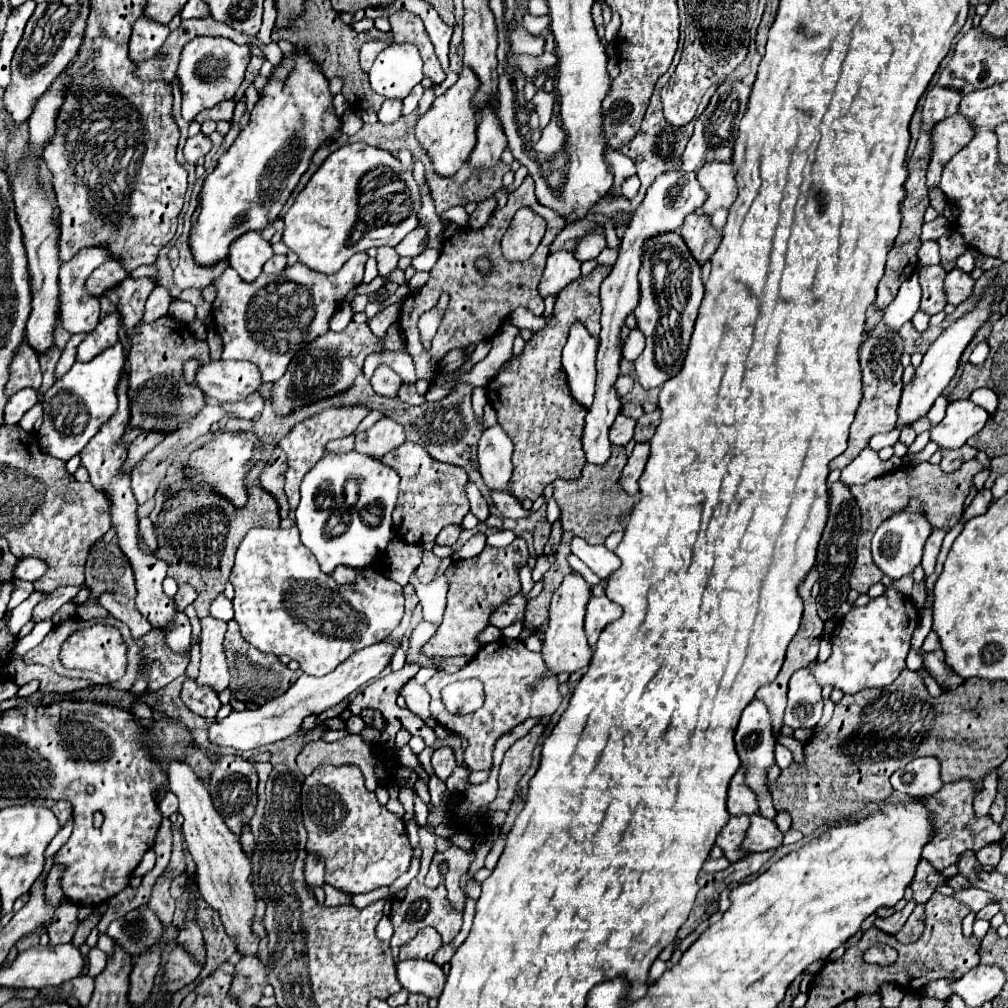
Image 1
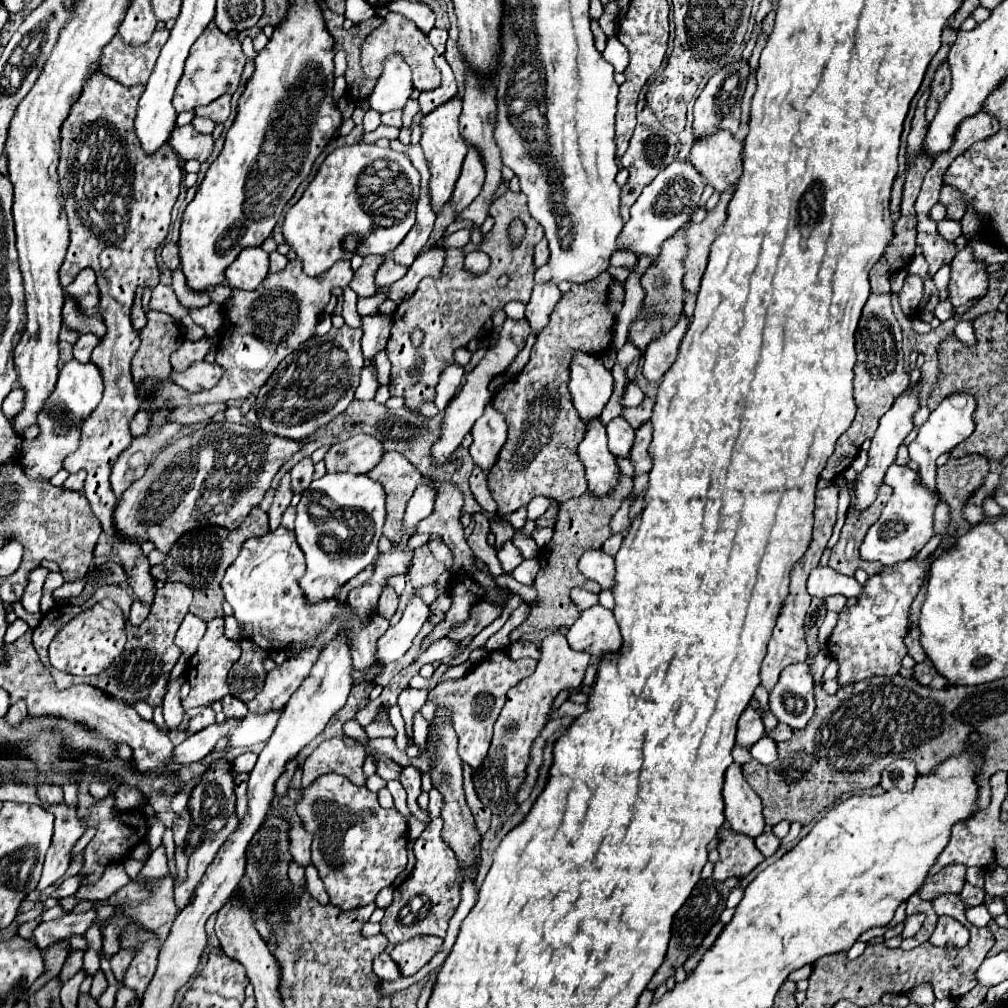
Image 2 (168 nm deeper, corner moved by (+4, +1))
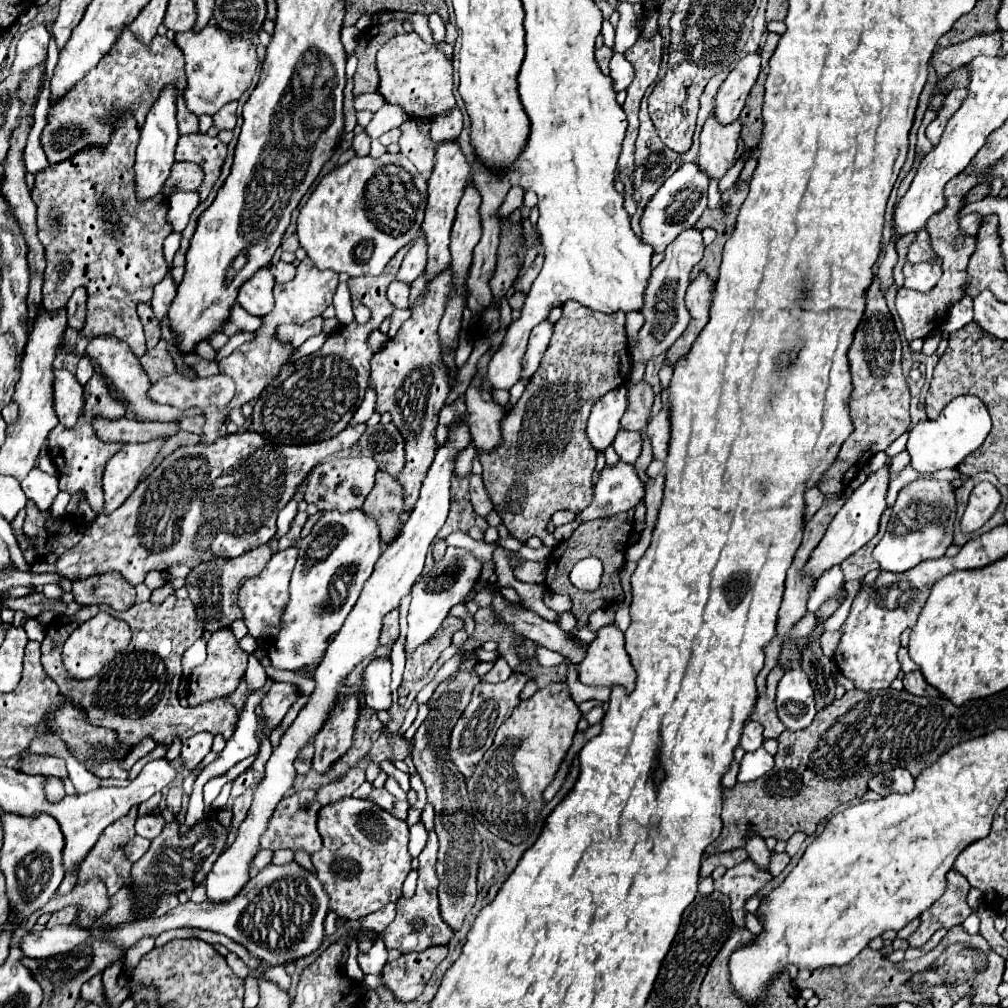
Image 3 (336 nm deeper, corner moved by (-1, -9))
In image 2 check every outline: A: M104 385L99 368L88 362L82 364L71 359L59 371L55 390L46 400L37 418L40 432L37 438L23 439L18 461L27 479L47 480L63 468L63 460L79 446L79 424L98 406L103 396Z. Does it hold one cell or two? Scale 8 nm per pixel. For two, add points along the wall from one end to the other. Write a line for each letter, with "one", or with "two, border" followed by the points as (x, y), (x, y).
A: one

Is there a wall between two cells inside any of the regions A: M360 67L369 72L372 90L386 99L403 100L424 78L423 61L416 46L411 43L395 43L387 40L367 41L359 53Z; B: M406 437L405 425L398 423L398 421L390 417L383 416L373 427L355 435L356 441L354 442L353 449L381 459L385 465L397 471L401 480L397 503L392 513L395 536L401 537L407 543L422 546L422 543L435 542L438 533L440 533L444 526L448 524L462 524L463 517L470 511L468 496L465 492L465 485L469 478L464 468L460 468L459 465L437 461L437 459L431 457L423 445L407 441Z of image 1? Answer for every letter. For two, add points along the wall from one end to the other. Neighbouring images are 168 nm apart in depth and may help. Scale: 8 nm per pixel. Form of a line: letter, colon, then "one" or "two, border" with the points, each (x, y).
A: two, border (390, 41), (375, 57), (369, 72)
B: two, border (407, 441), (389, 450), (380, 458)

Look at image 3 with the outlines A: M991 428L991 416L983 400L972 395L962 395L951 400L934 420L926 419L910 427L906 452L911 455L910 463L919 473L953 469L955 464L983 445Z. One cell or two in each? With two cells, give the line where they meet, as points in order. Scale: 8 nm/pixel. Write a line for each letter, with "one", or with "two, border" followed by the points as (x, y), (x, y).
A: one

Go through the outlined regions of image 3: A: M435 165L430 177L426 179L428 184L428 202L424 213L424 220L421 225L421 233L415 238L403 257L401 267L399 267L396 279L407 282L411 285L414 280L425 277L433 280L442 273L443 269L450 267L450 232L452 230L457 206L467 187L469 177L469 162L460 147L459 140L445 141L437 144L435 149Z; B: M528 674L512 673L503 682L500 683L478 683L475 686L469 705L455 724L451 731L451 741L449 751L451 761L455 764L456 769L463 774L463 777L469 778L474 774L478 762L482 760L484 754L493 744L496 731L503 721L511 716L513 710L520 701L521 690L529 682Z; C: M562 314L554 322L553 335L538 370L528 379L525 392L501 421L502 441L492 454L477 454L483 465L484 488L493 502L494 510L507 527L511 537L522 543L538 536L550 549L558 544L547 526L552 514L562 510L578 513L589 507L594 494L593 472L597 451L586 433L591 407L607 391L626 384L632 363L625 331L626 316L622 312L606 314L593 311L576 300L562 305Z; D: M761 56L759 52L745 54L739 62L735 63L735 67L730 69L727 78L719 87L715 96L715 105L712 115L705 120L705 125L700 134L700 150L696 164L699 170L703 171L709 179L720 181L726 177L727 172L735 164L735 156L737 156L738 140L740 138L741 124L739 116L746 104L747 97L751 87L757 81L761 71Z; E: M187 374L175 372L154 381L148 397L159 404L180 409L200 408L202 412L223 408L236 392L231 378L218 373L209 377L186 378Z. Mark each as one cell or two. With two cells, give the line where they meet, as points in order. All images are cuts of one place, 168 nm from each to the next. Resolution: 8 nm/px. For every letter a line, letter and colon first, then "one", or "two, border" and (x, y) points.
A: two, border (421, 231), (427, 242), (427, 261), (423, 269), (424, 275)
B: one
C: one
D: two, border (711, 115), (723, 124), (738, 119)
E: one

